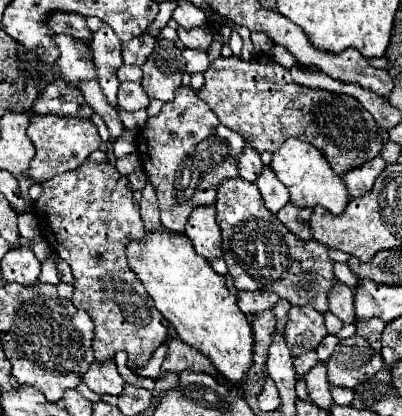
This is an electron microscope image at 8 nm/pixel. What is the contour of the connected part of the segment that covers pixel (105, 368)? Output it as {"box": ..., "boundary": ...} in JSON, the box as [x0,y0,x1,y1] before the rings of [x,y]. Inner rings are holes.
{"box":[83,361,125,395],"boundary":[[[95,361],[83,377],[83,383],[97,395],[119,395],[125,381],[115,369],[115,361]]]}

